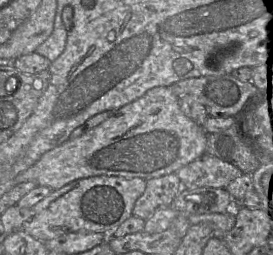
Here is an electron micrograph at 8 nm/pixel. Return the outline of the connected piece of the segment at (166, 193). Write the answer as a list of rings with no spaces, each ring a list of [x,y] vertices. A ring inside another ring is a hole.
[[[176,173],[147,179],[146,189],[136,200],[132,215],[148,219],[156,209],[171,206],[181,189],[182,184]]]

